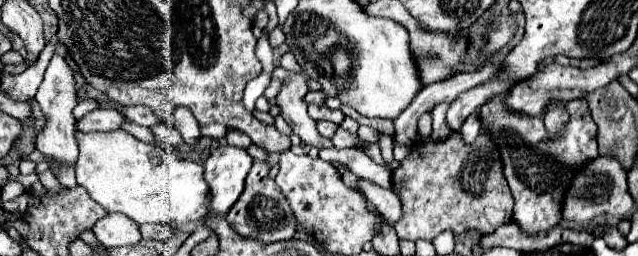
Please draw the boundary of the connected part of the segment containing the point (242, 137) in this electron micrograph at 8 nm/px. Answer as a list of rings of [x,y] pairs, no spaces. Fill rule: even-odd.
[[[234,129],[228,131],[226,140],[229,145],[235,147],[248,148],[252,144],[251,139],[246,134]]]

